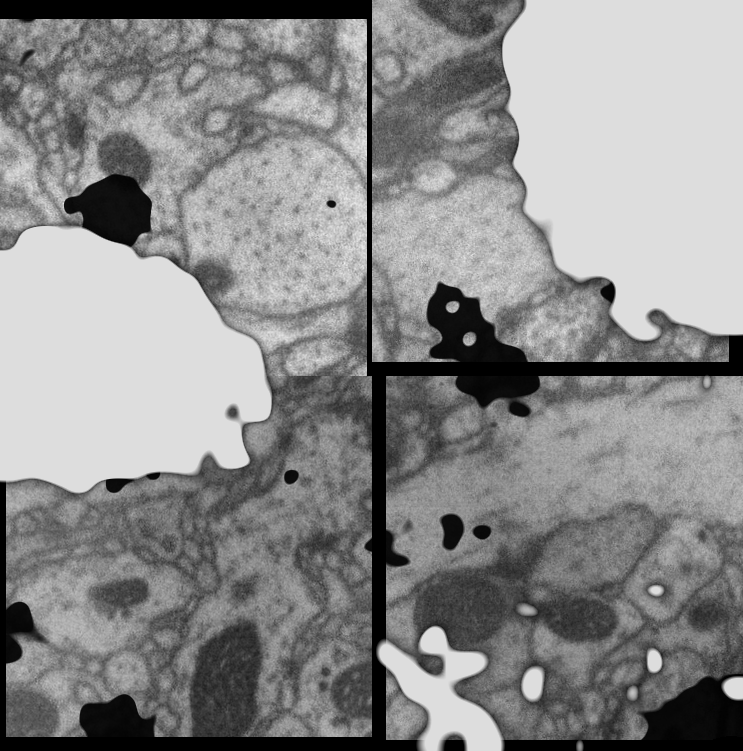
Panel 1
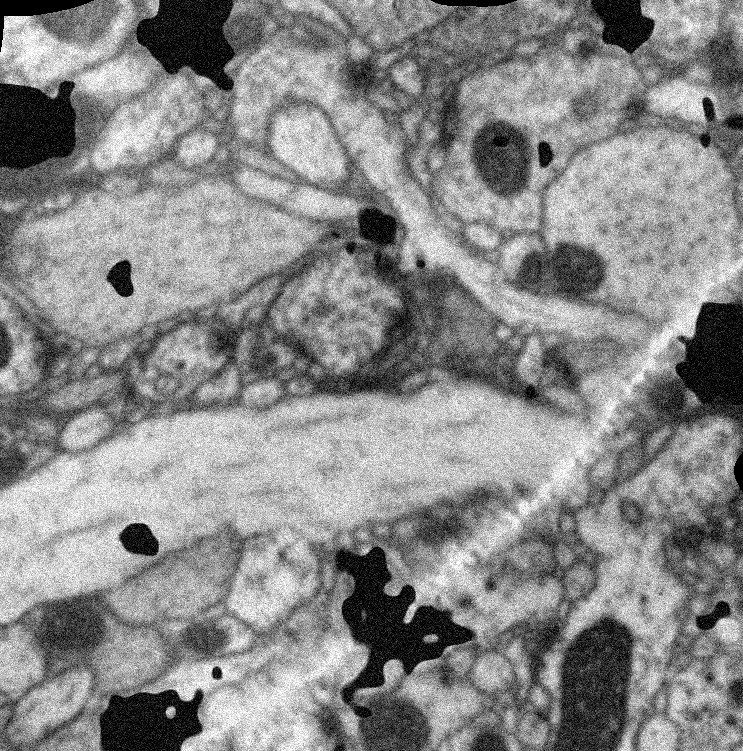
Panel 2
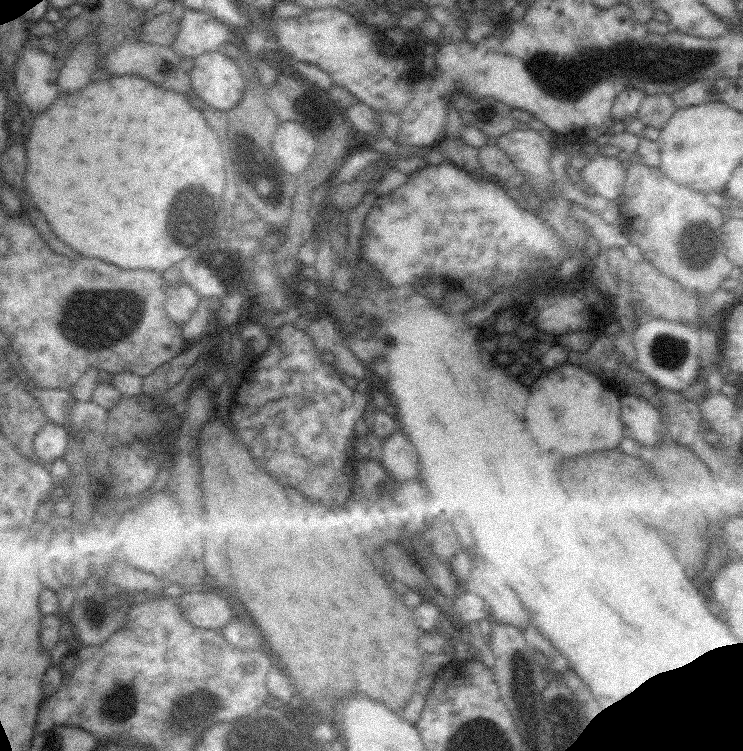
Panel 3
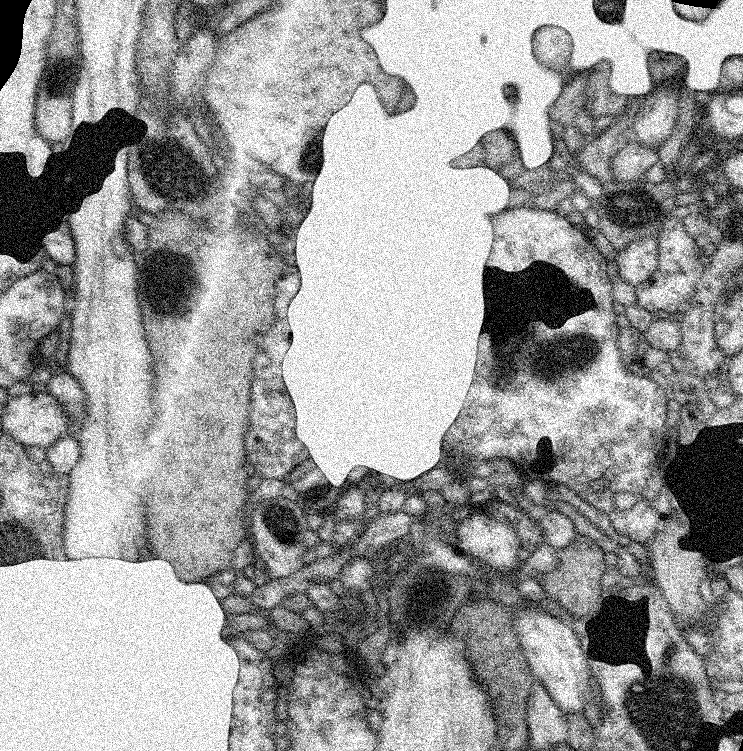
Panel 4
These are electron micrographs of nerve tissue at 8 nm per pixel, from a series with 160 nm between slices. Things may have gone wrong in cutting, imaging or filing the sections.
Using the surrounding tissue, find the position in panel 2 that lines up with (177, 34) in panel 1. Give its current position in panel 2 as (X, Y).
(547, 22)

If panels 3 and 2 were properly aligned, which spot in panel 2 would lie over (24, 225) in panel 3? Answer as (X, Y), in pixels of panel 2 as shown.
(620, 113)

